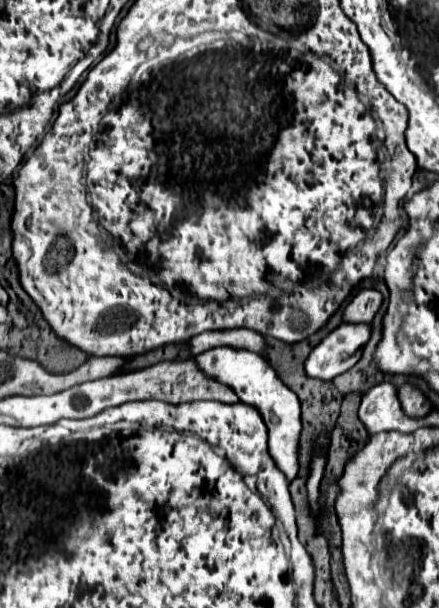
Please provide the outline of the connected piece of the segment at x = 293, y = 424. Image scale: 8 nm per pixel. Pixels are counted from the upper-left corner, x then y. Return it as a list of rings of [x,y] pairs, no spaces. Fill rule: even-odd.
[[[212,348],[196,356],[198,366],[218,382],[232,386],[238,394],[240,402],[258,408],[266,426],[268,426],[268,448],[270,456],[276,460],[276,466],[286,474],[288,482],[292,482],[298,474],[298,436],[302,430],[300,424],[300,400],[298,396],[276,376],[272,366],[258,354],[248,350],[234,350],[234,348]]]

